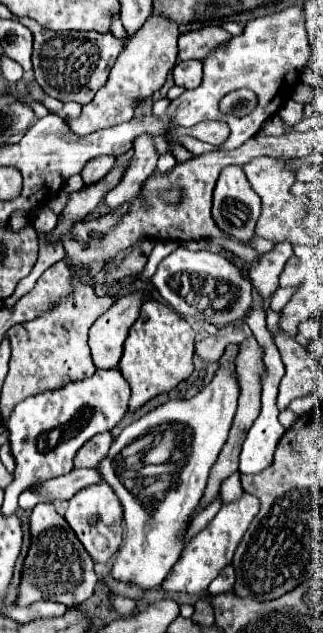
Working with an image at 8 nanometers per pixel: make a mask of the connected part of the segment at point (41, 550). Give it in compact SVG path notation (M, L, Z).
M37 504L29 516L31 546L23 560L23 578L19 584L17 606L29 606L37 600L61 602L67 608L73 608L85 602L95 588L97 574L93 572L93 560L77 540L75 532L67 520L55 510L53 504Z

